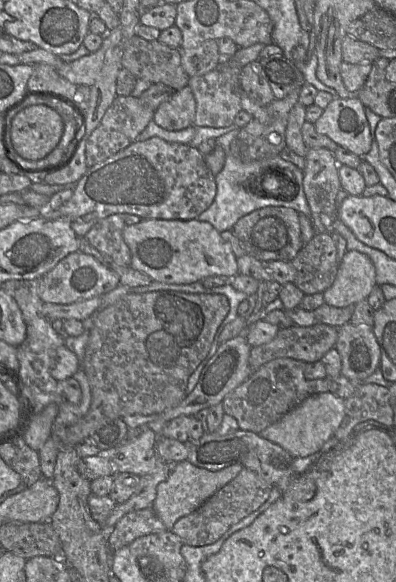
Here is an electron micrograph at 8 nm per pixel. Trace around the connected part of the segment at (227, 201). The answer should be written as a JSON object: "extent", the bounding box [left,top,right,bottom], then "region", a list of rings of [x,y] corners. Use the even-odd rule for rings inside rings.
{"extent":[197,129,311,233],"region":[[[235,129],[235,130],[232,130],[226,134],[221,135],[220,137],[216,138],[217,146],[221,146],[225,151],[225,154],[226,154],[225,164],[224,164],[224,167],[222,168],[222,170],[218,174],[215,175],[217,191],[216,191],[216,196],[215,196],[214,201],[208,207],[208,209],[206,209],[204,212],[202,212],[198,216],[197,219],[199,221],[209,222],[212,226],[214,226],[214,228],[216,230],[218,230],[221,233],[226,230],[232,230],[235,223],[241,217],[251,213],[252,211],[261,209],[263,207],[288,207],[288,208],[292,208],[292,209],[296,210],[299,214],[304,214],[307,217],[310,217],[311,210],[308,205],[308,202],[307,202],[307,199],[305,196],[305,192],[304,192],[304,187],[303,187],[304,171],[300,170],[293,163],[285,161],[284,159],[282,159],[282,157],[280,155],[276,155],[274,157],[269,157],[269,158],[263,158],[260,160],[254,160],[254,161],[250,161],[250,162],[242,162],[240,159],[234,157],[230,152],[230,144],[232,141],[234,141],[236,139],[237,135],[238,135],[238,129]],[[275,164],[283,164],[283,165],[289,167],[294,172],[294,174],[290,175],[290,176],[293,178],[294,182],[298,185],[299,190],[298,191],[294,190],[294,188],[292,186],[292,192],[295,192],[295,196],[294,196],[293,200],[283,200],[282,199],[282,198],[284,198],[284,196],[286,196],[286,198],[289,197],[285,194],[286,191],[288,193],[289,190],[280,190],[279,192],[277,191],[277,192],[269,193],[268,191],[266,191],[264,189],[263,184],[260,184],[259,188],[257,190],[255,189],[254,184],[258,180],[264,181],[266,179],[265,177],[269,174],[267,172],[264,172],[263,170],[265,168],[271,167]]]}

